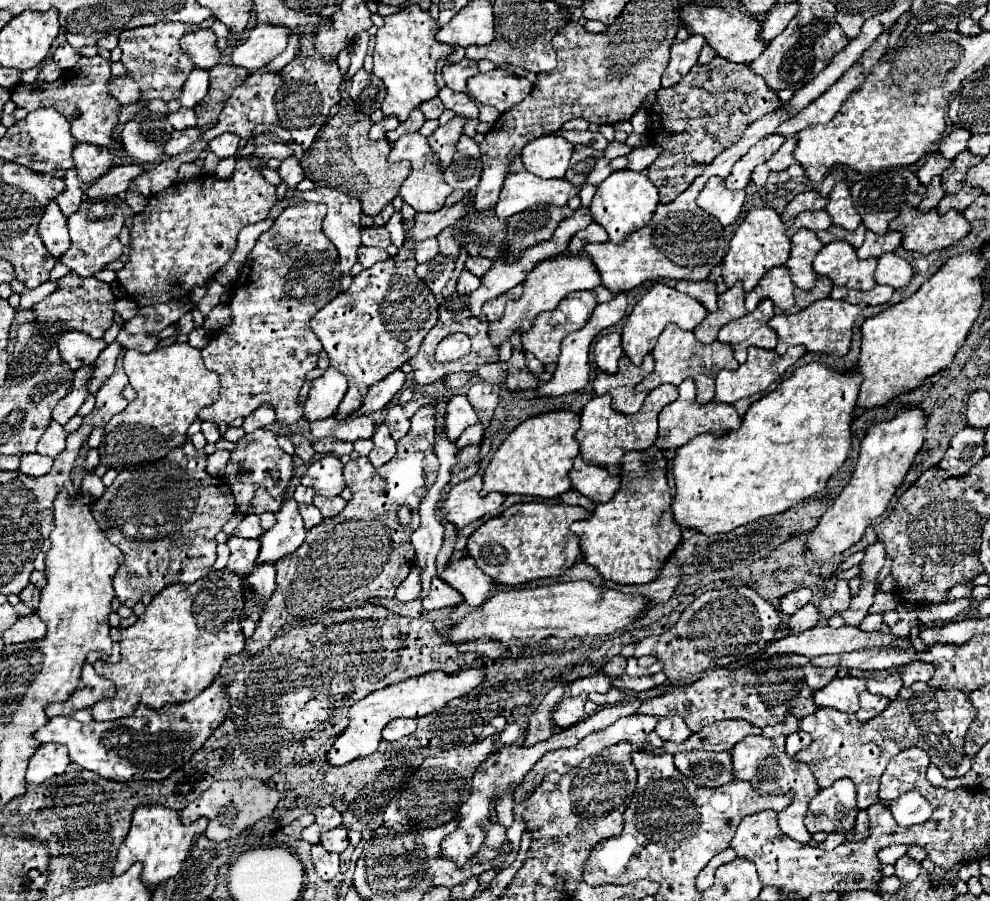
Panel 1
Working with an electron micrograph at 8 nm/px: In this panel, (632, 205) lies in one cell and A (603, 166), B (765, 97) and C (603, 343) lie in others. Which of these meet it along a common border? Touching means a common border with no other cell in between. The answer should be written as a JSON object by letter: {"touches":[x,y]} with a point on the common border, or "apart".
{"A":{"touches":[605,177]},"B":{"touches":[656,187]},"C":"apart"}

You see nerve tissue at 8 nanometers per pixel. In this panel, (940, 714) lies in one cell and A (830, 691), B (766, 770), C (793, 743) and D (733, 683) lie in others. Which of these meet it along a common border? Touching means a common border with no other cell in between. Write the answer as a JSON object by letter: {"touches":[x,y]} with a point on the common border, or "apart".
{"A":{"touches":[836,709]},"B":{"touches":[810,771]},"C":{"touches":[810,742]},"D":{"touches":[808,714]}}

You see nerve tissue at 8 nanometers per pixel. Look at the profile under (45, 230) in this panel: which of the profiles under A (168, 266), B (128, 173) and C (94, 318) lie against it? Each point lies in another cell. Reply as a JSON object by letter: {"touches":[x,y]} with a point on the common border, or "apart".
{"A":"apart","B":"apart","C":"apart"}

